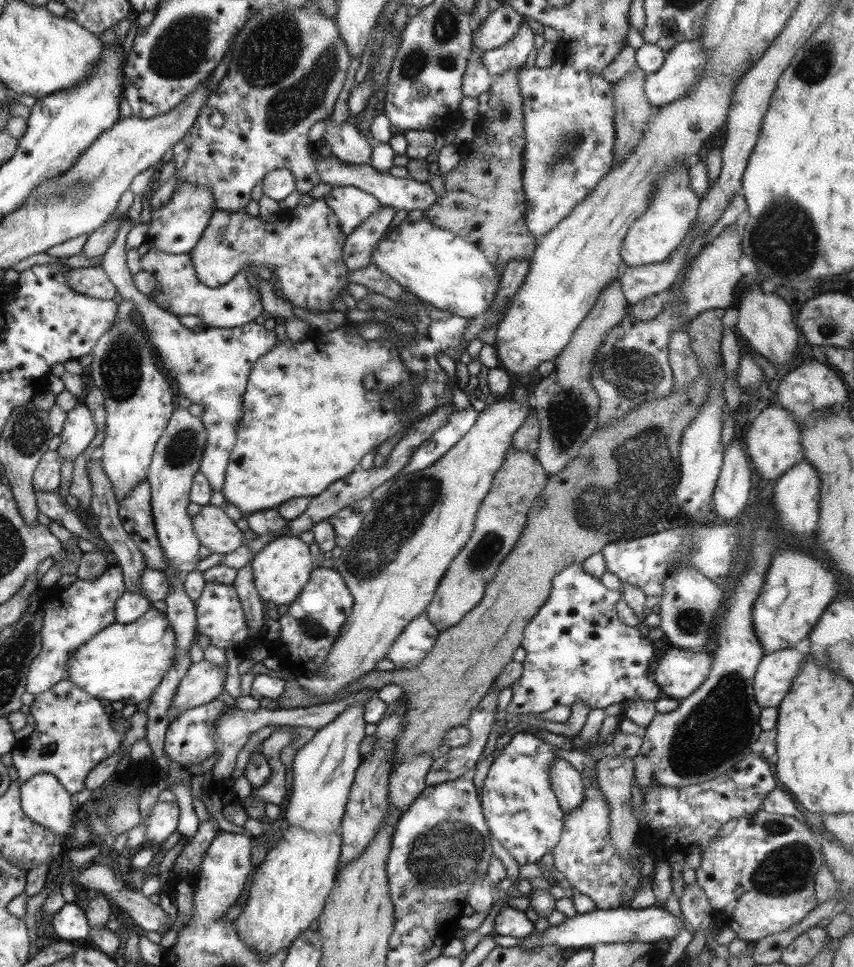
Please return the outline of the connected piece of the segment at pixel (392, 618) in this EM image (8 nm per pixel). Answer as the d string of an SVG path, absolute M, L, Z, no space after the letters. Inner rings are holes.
M510 395L487 402L485 408L478 412L473 426L434 464L424 470L399 476L387 492L373 502L363 518L360 530L341 549L338 559L318 558L314 561L316 567L331 568L341 575L354 603L339 630L337 640L323 658L321 668L314 675L298 678L299 688L315 696L316 704L325 702L323 698L333 696L353 679L375 670L376 662L385 658L389 645L403 634L409 621L426 611L449 563L471 537L477 509L491 488L493 476L504 462L507 449L511 447L513 432L529 414L531 402L523 406L515 403Z

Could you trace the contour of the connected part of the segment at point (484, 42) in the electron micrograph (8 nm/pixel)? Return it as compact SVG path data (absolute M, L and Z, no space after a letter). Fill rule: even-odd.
M500 5L472 31L472 47L482 53L500 48L514 38L522 20L513 8Z

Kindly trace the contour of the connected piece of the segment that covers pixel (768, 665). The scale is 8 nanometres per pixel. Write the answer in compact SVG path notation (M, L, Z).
M792 648L763 655L757 665L752 690L760 708L776 707L789 691L793 677L803 665L804 654Z

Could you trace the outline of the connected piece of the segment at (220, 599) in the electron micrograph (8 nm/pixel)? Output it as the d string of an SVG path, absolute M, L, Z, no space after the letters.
M206 583L195 606L197 632L199 635L207 636L211 646L217 646L224 650L227 648L234 648L238 651L245 649L247 646L247 623L245 623L245 615L243 615L237 594L232 589L232 584Z

